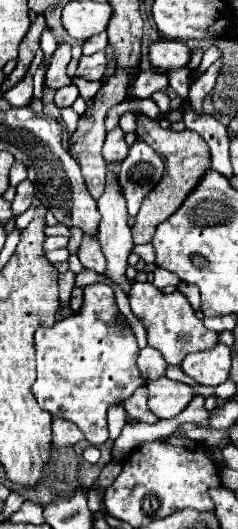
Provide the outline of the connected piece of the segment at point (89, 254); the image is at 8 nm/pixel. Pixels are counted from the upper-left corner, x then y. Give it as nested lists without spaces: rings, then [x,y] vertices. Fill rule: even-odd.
[[[83,235],[81,239],[81,245],[79,245],[79,261],[85,269],[91,269],[95,273],[103,273],[105,271],[105,257],[101,253],[101,247],[97,243],[97,239],[89,237],[89,235]]]

